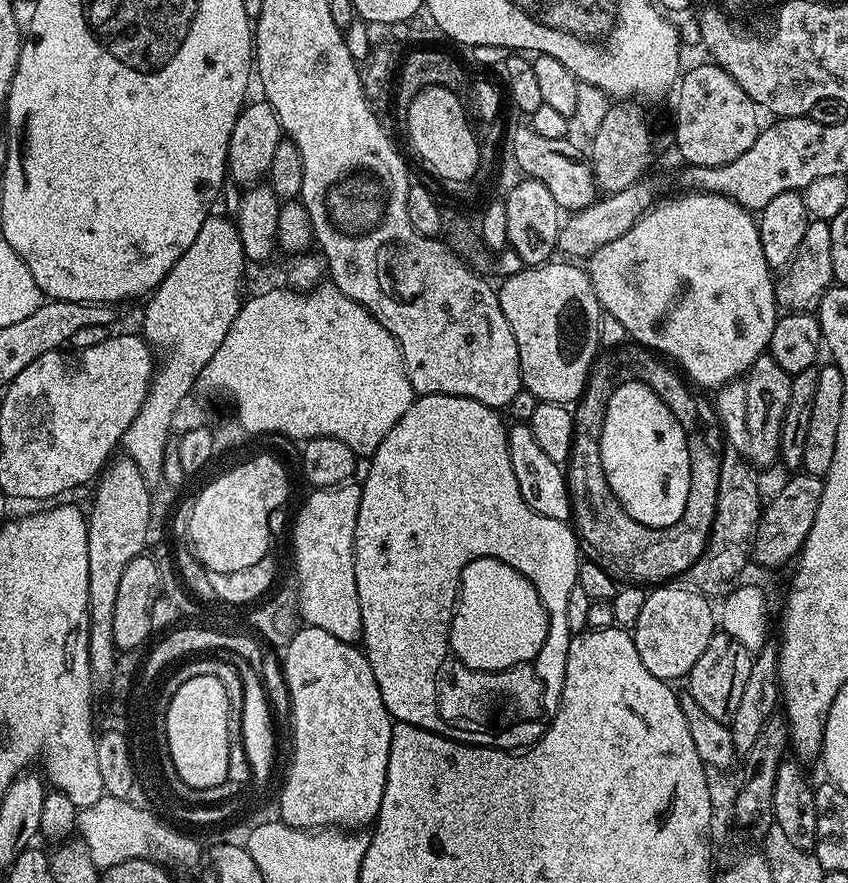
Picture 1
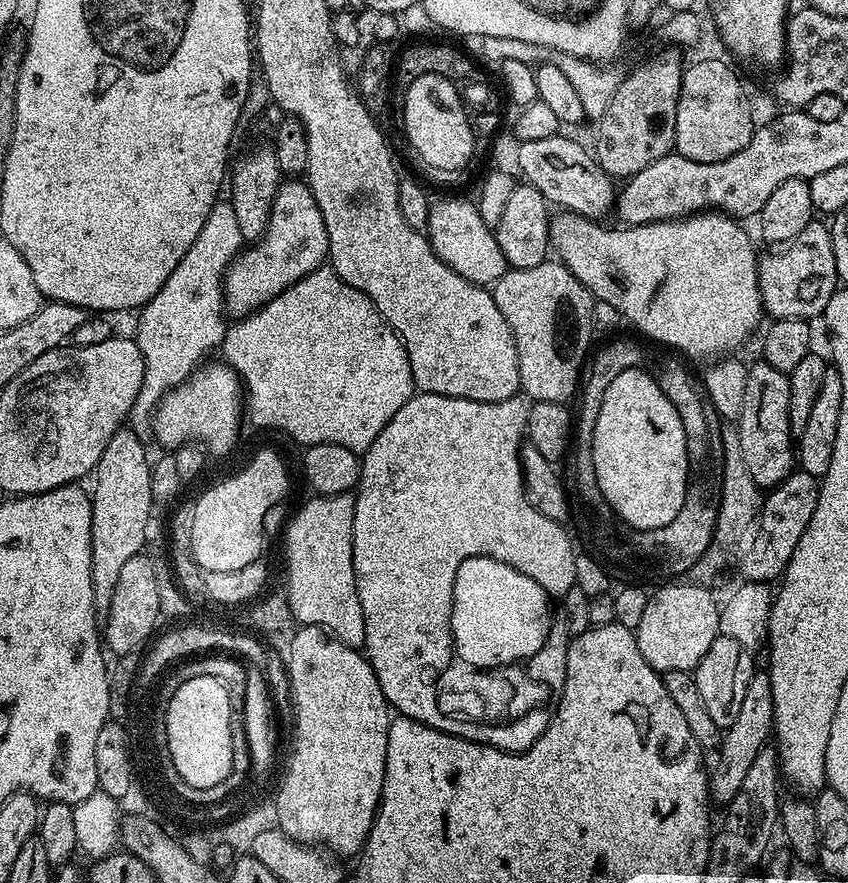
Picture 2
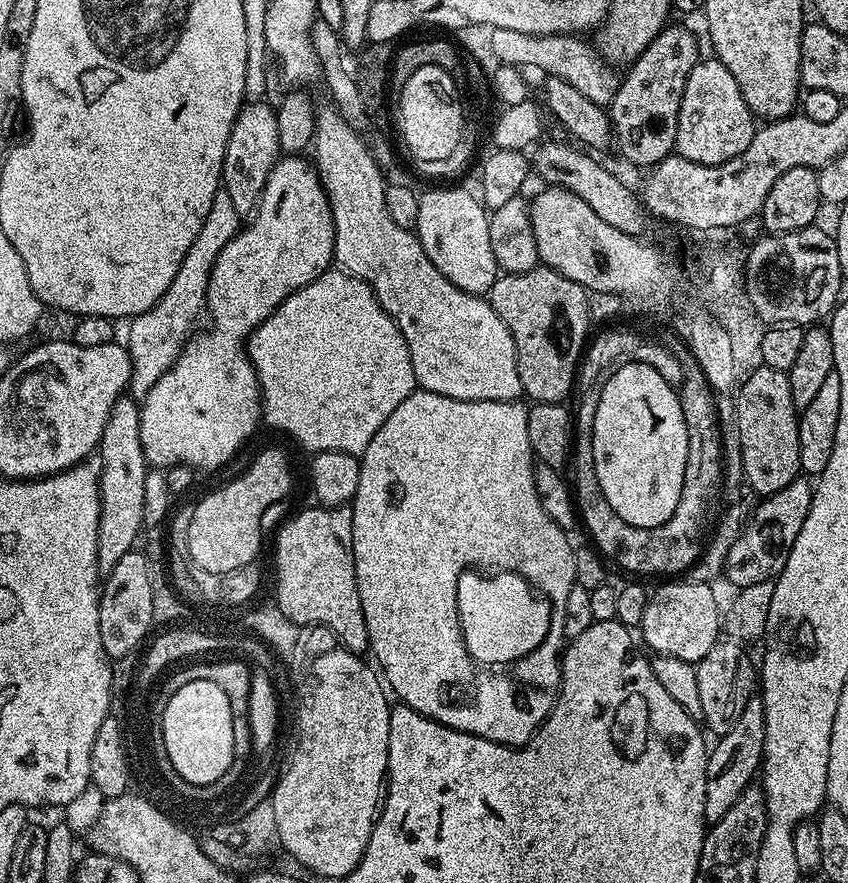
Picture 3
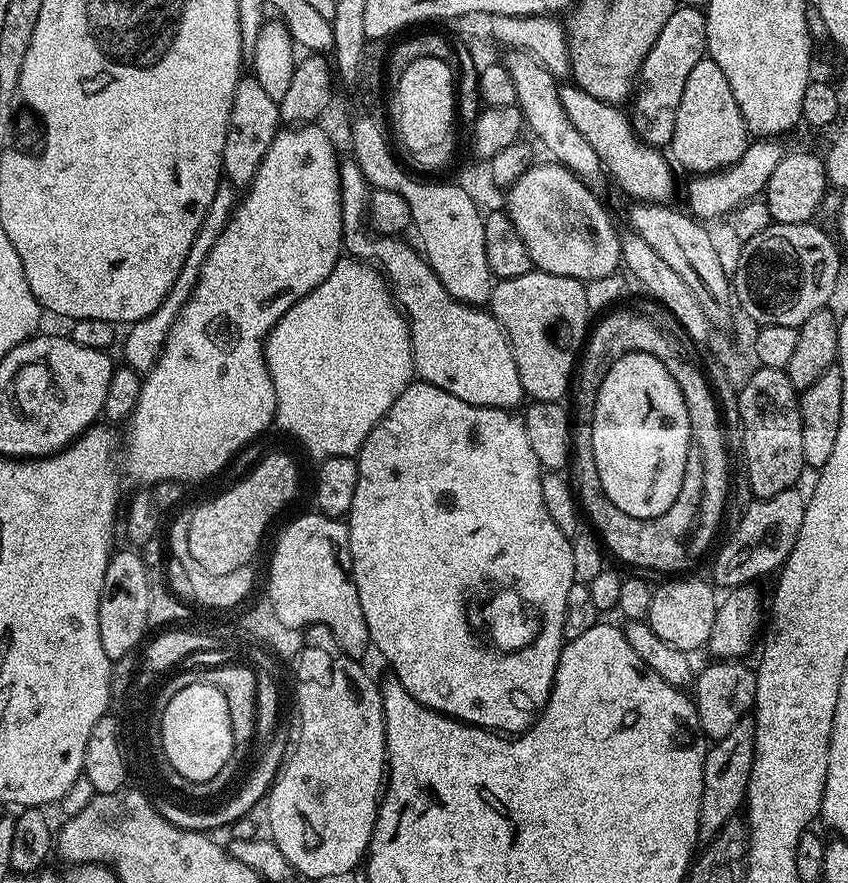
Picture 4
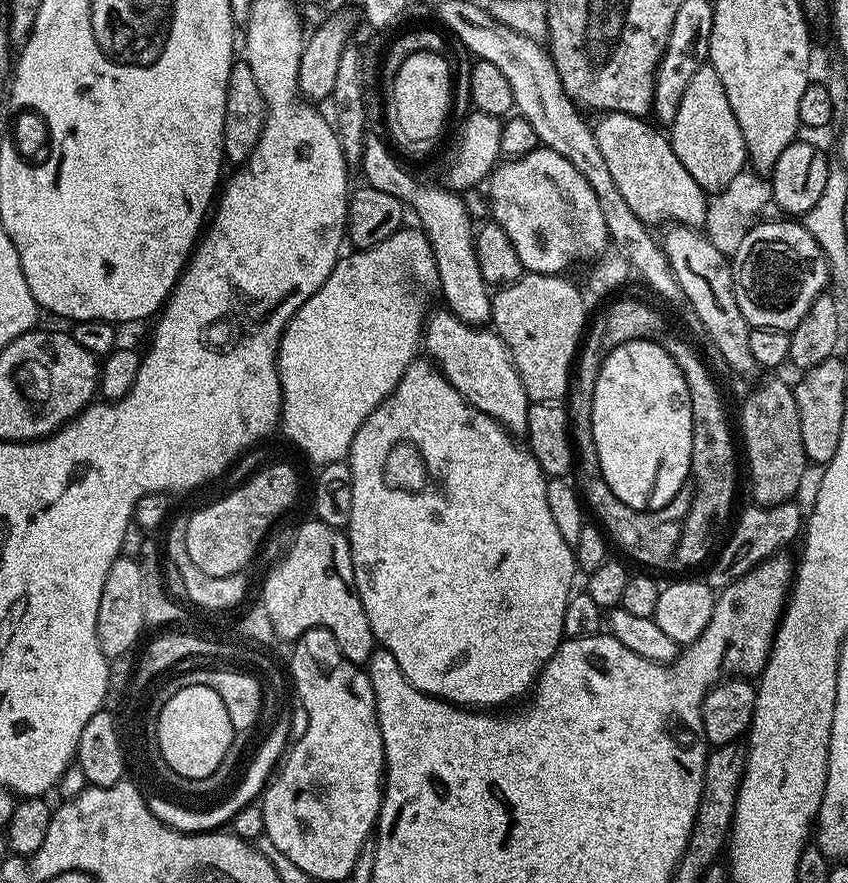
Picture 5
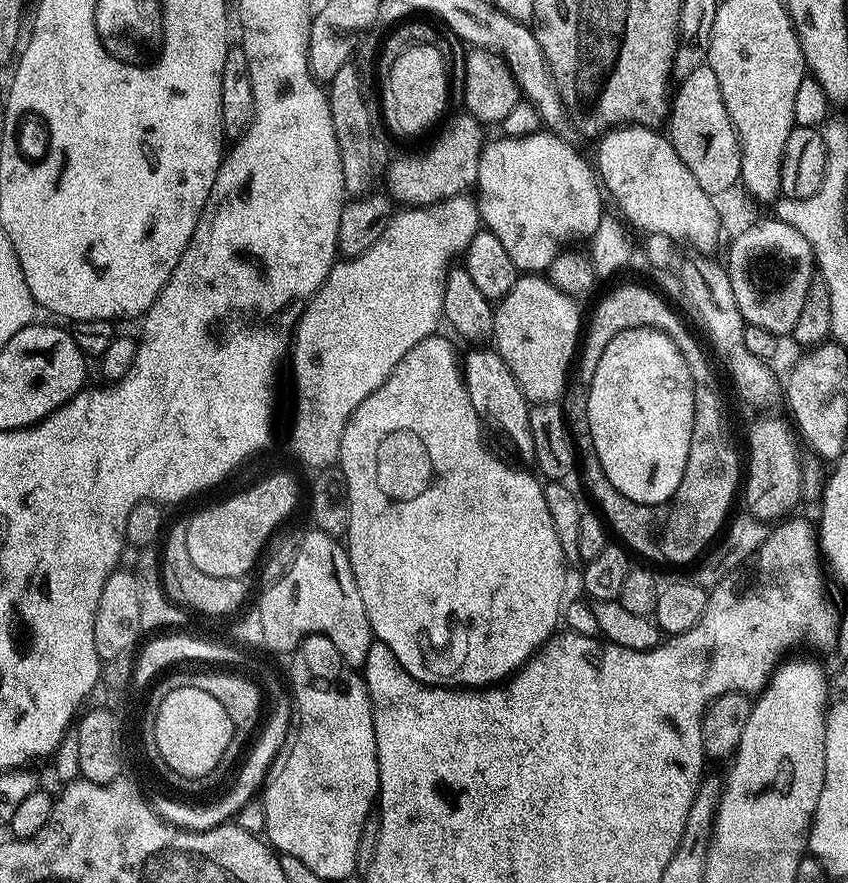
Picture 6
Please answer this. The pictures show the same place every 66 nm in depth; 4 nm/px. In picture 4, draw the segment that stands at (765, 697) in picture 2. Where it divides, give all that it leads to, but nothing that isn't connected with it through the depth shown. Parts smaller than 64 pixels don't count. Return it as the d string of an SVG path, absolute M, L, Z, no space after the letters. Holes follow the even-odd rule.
M746 715L726 734L726 738L715 741L707 749L702 774L702 806L700 807L700 840L713 840L726 826L726 822L745 807L748 783L754 766L754 742L756 741L756 722Z

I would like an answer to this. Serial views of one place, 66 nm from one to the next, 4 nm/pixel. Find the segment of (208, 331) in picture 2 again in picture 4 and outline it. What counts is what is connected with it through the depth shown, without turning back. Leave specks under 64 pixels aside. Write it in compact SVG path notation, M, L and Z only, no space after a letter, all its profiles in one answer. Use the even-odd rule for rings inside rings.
M221 178L218 182L218 190L214 190L214 202L210 202L210 210L206 210L206 218L202 218L202 226L194 238L194 246L190 246L190 254L186 254L186 262L178 274L178 278L174 278L174 286L170 286L162 306L158 306L158 310L154 310L154 314L150 314L146 318L142 318L138 323L131 325L125 331L128 332L125 336L123 333L123 363L127 367L133 368L135 372L146 374L156 365L156 360L160 356L160 351L164 348L166 338L170 334L174 322L180 317L180 311L184 309L184 303L192 297L192 291L198 282L198 274L200 273L202 262L206 262L206 258L210 254L218 234L227 226L228 219L232 217L232 209L237 196L238 189L229 180Z

